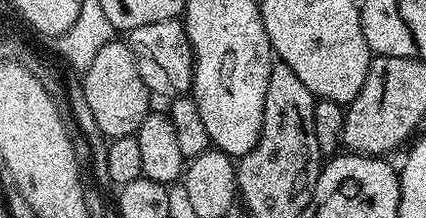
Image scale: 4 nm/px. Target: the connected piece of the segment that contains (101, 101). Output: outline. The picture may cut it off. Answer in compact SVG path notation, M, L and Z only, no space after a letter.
M115 38L109 40L104 46L100 46L96 58L92 58L92 62L86 67L80 80L88 107L92 110L92 115L96 118L96 124L106 138L135 135L139 126L144 122L144 118L149 116L152 111L152 105L150 105L152 93L140 78L140 70L136 70L136 58L132 54L129 43L122 41L121 44L120 40Z

